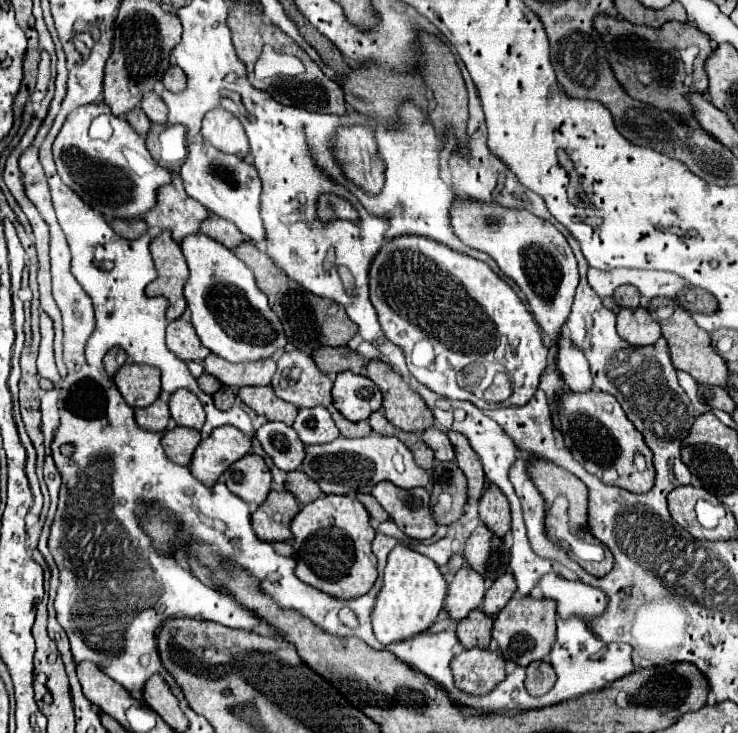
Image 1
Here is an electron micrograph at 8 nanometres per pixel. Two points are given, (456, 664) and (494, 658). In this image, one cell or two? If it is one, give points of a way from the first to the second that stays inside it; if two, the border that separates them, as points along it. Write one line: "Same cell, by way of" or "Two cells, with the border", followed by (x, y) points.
Same cell, by way of (475, 656)

